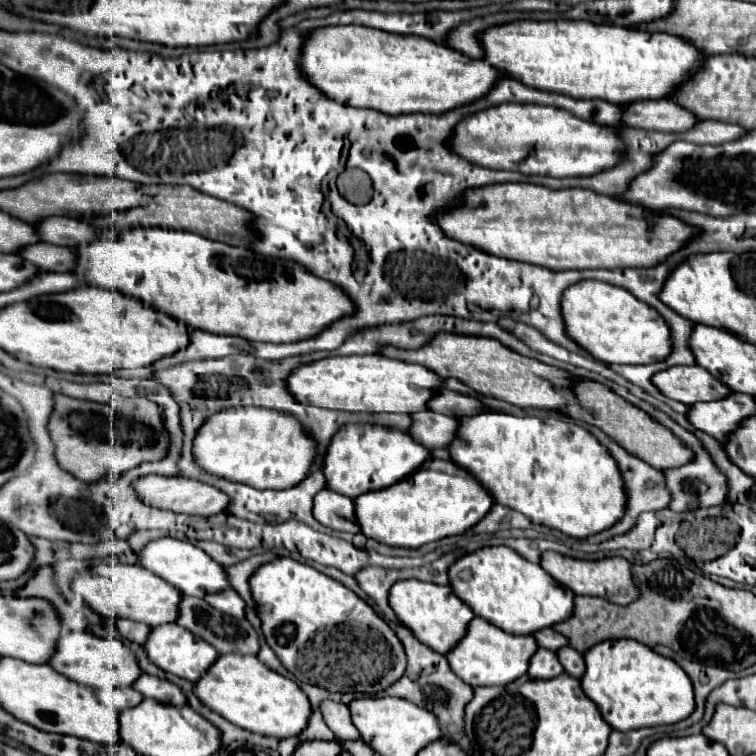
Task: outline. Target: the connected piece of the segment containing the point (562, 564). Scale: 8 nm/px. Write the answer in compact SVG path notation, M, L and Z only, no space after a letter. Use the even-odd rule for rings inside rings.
M544 552L540 558L540 566L554 576L554 580L558 580L558 584L562 584L564 588L572 590L574 594L586 594L586 596L598 596L604 600L610 600L614 604L626 606L632 600L638 598L638 588L632 580L632 572L630 572L630 562L624 558L602 558L602 560L576 560L576 558L568 558L562 556L558 552Z

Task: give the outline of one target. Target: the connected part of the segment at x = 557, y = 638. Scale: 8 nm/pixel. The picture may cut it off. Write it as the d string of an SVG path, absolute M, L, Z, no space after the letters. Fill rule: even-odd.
M542 628L542 630L538 630L538 632L534 634L534 638L538 640L538 646L548 648L548 650L554 650L554 652L556 652L558 648L562 648L562 646L568 644L568 640L566 640L562 634L554 632L552 628Z

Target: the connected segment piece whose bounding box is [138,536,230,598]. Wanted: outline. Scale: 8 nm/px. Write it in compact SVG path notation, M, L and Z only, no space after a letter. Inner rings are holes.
M168 536L148 542L142 548L142 552L138 552L138 564L142 568L148 568L150 572L160 576L168 584L174 584L174 588L178 588L186 596L202 598L206 594L214 594L214 592L220 592L230 586L226 580L224 568L220 564L216 564L210 556L206 556L200 548L192 546L190 542L180 542L180 540L174 540Z

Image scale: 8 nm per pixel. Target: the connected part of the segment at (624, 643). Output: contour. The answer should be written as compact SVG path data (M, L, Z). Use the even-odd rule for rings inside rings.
M606 640L584 652L586 672L580 678L582 690L586 696L598 706L602 718L618 732L638 730L646 726L660 724L676 724L692 714L694 710L694 692L688 674L670 658L656 654L652 648L636 642L636 640Z

